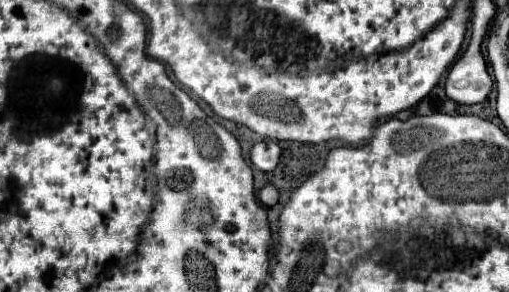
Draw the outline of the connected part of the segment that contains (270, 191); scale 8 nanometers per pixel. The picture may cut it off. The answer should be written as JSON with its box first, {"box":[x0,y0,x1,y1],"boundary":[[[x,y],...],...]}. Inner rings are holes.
{"box":[258,185,278,207],"boundary":[[[266,185],[266,187],[258,193],[258,199],[260,199],[262,205],[272,207],[272,205],[278,203],[278,189],[276,189],[274,185]]]}

